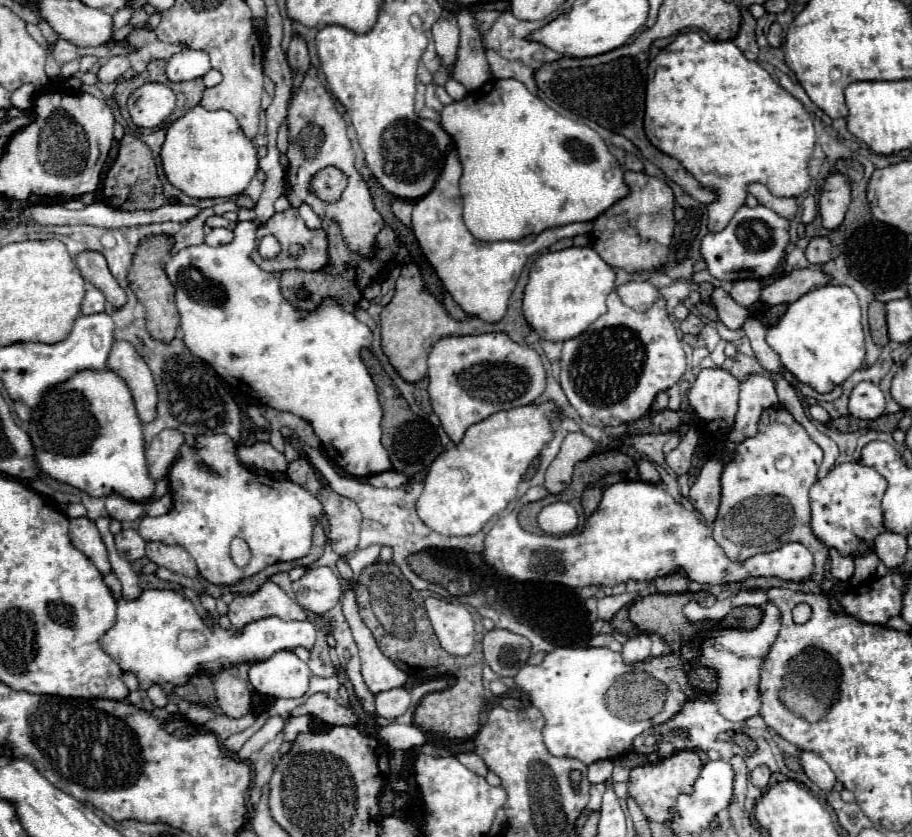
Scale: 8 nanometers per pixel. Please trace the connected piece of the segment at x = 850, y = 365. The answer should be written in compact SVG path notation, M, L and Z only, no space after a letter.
M835 284L813 288L811 292L803 294L793 304L789 304L779 324L767 334L767 344L781 356L781 364L787 370L791 370L799 382L809 384L817 392L831 392L835 386L847 380L857 368L861 368L865 360L865 334L861 326L861 306L855 292L849 286L835 286Z

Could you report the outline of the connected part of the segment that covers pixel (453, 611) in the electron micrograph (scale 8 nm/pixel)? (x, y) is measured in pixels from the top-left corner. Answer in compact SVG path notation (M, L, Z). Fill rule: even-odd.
M427 598L425 608L441 646L449 654L467 656L475 642L475 628L469 610L463 604L453 604L437 598Z

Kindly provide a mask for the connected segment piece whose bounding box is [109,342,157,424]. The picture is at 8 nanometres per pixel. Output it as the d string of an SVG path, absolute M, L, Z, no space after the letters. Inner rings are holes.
M115 342L109 354L109 368L113 368L129 386L141 422L149 424L157 418L157 388L147 362L129 342Z

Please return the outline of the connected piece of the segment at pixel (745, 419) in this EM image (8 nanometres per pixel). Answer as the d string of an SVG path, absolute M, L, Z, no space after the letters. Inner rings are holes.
M749 374L741 382L741 396L739 396L739 412L735 418L735 428L729 434L727 454L725 458L733 456L733 446L741 442L745 436L757 434L757 420L765 408L777 406L777 388L769 374Z

